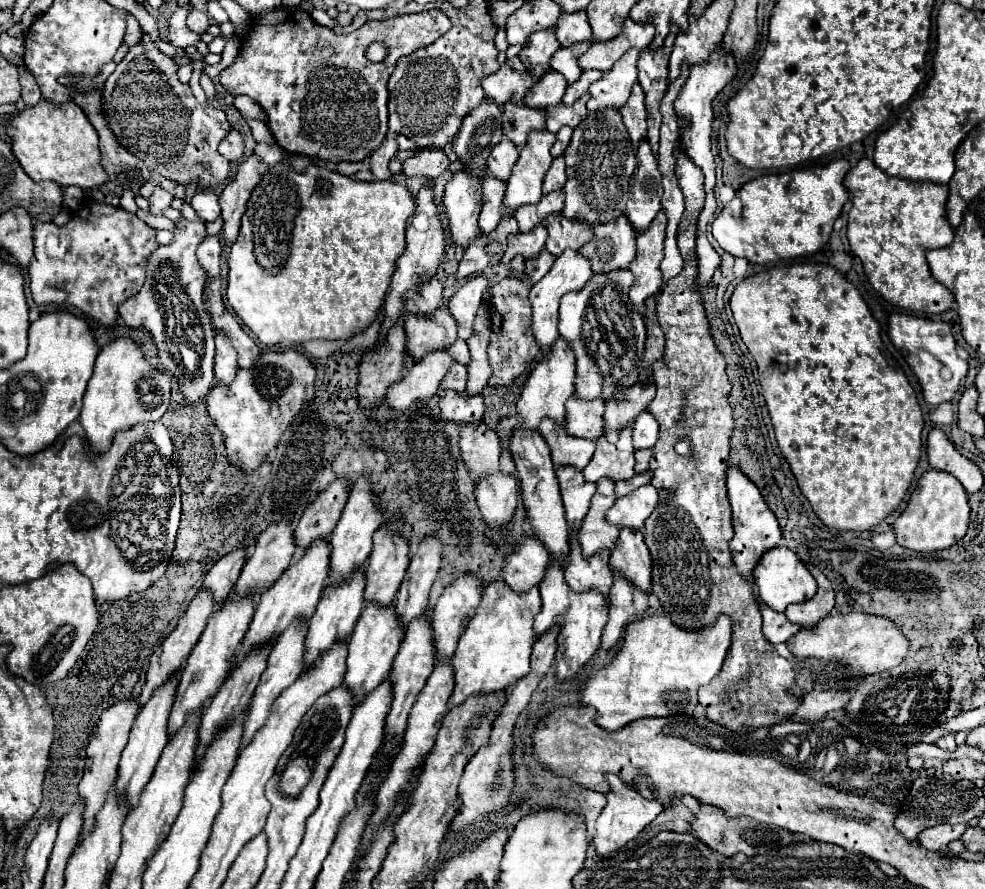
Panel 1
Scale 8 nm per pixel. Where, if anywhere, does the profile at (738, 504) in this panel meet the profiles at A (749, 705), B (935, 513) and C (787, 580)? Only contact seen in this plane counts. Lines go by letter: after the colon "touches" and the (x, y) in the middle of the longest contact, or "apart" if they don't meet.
A: touches (733, 531)
B: apart
C: touches (760, 560)

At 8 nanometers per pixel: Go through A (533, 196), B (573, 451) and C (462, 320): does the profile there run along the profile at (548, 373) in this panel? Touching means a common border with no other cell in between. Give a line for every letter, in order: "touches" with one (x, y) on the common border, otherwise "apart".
A: apart
B: touches (551, 419)
C: apart

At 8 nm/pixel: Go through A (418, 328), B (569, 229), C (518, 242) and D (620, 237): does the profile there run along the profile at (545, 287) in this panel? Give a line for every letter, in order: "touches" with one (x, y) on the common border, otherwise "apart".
A: apart
B: touches (566, 249)
C: apart
D: touches (587, 259)

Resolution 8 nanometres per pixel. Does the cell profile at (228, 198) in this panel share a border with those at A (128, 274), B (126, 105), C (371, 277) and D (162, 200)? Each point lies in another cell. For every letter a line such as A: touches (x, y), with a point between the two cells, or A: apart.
A: apart
B: touches (227, 183)
C: touches (246, 205)
D: apart

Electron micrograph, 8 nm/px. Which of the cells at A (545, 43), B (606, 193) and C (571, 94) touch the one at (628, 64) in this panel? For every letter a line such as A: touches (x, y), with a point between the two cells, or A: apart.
A: apart
B: touches (604, 110)
C: touches (594, 82)

